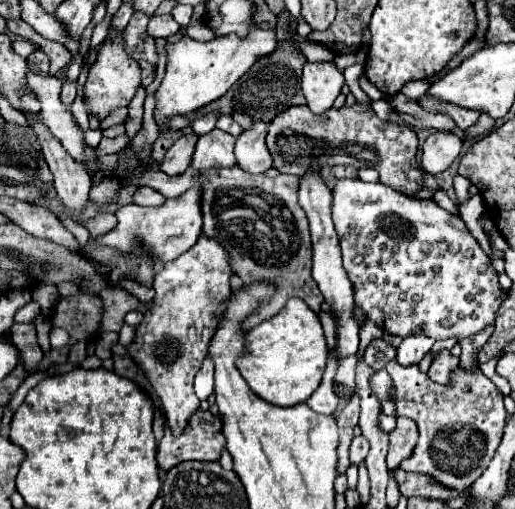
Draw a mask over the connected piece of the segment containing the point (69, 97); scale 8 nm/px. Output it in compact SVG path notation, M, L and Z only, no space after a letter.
M65 81L63 83L63 89L61 89L61 101L67 105L67 107L71 107L71 103L73 103L73 99L75 99L75 81Z

